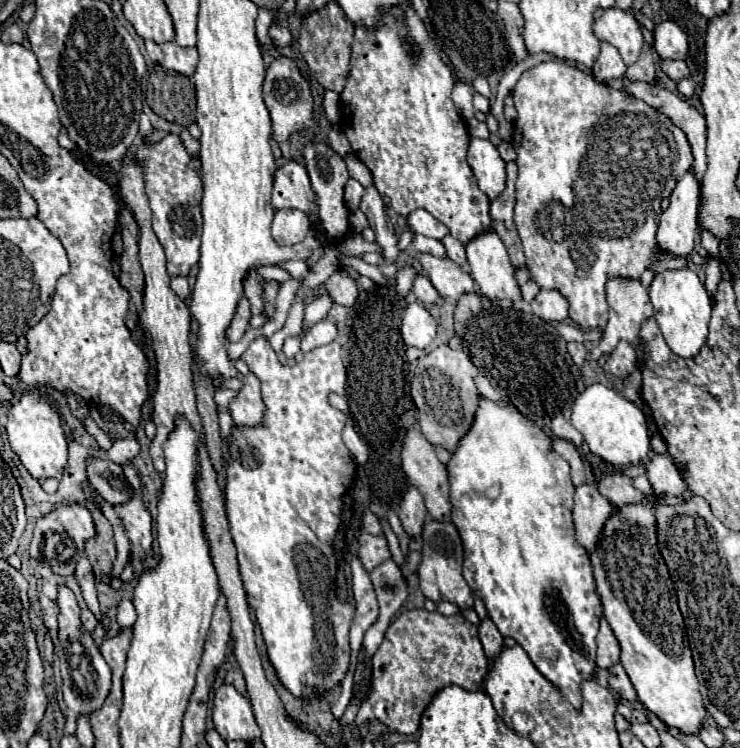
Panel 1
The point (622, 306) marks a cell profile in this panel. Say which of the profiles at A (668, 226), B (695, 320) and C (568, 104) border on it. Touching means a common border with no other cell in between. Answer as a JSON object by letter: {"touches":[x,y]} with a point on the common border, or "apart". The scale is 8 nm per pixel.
{"A":"apart","B":{"touches":[651,302]},"C":{"touches":[606,297]}}

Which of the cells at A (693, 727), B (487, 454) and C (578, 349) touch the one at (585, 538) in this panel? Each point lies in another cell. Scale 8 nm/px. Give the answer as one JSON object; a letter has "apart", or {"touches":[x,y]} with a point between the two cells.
{"A":{"touches":[602,531]},"B":{"touches":[574,525]},"C":"apart"}

